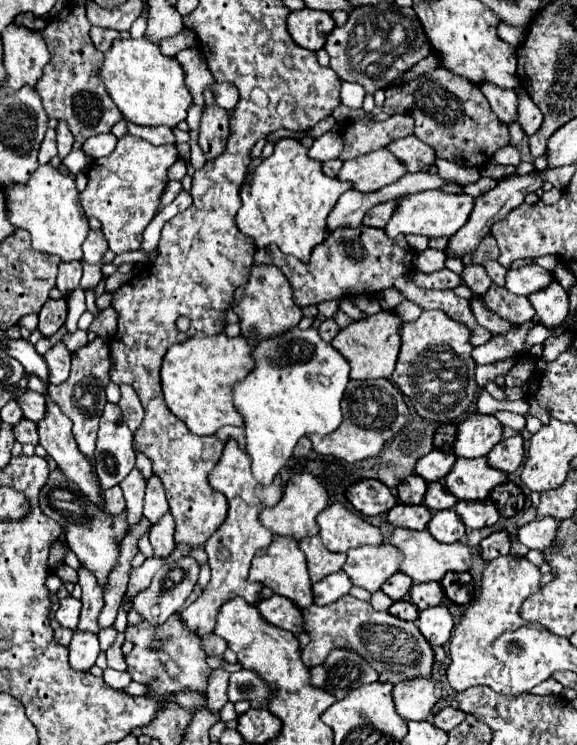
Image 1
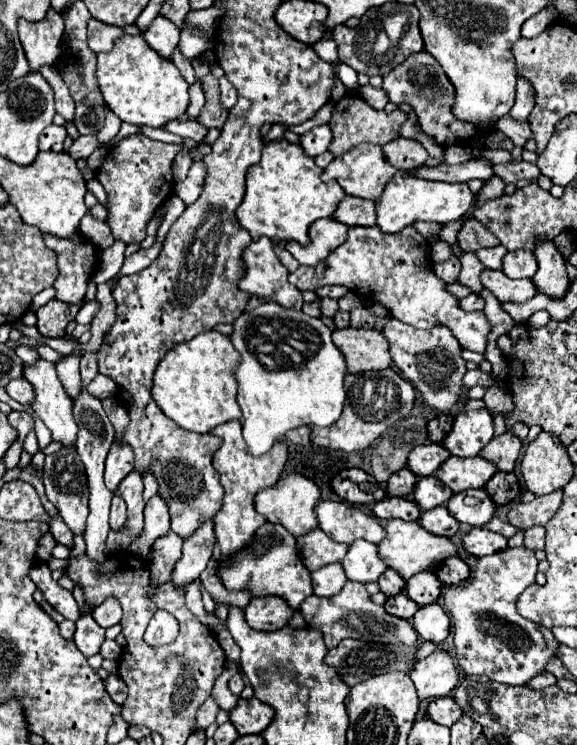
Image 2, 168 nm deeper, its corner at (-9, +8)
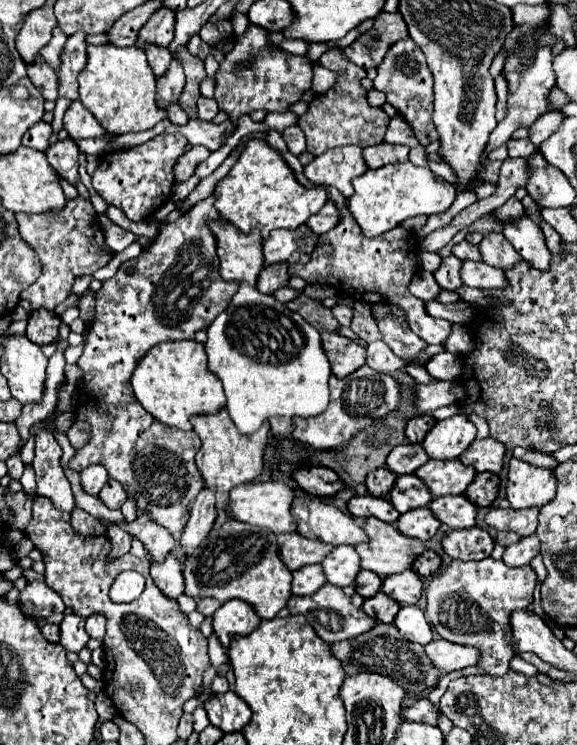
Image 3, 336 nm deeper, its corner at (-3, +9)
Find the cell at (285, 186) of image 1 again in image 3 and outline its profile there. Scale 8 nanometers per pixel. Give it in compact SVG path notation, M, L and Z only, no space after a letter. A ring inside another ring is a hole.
M252 137L246 141L230 173L218 181L214 197L214 207L218 209L220 217L236 225L242 233L258 229L262 237L270 235L270 231L274 229L300 227L328 201L328 193L324 189L302 187L296 181L292 169L284 163L284 159L280 159L280 153L268 147L268 143L262 137Z

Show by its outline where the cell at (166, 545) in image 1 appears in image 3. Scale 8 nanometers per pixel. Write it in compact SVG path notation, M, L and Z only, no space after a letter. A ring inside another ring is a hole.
M166 555L162 563L152 563L150 575L158 589L168 597L168 599L178 599L184 593L184 583L182 583L182 565L174 555Z

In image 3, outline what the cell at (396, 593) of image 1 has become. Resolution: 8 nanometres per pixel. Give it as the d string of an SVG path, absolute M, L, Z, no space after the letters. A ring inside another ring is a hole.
M360 571L358 573L358 579L354 581L354 587L356 587L356 593L362 595L364 599L376 595L380 591L380 585L382 585L382 579L370 571Z

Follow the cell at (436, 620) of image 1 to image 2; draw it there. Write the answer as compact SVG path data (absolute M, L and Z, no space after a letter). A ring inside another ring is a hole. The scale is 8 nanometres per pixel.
M440 604L422 606L416 612L416 616L412 616L410 620L422 640L432 640L440 644L450 634L450 618L448 618L448 612Z

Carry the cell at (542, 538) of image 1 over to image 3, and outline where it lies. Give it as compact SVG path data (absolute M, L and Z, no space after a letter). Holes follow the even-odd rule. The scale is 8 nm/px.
M536 535L524 537L520 543L514 543L504 549L502 561L508 567L524 567L530 565L530 561L540 553L540 541Z

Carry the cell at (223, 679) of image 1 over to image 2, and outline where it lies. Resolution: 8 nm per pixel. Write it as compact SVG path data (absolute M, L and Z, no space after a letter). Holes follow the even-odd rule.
M208 698L206 704L200 706L200 712L196 714L196 722L198 722L196 728L206 728L206 726L210 726L210 724L216 720L218 710L220 710L218 702L216 702L214 698Z

